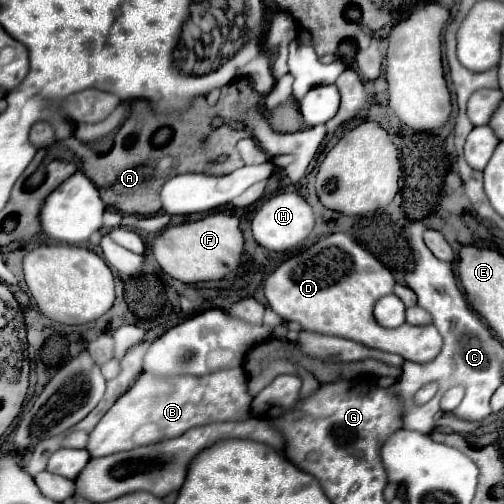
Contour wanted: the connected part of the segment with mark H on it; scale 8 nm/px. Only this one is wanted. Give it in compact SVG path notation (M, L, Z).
M298 192L276 194L270 200L264 200L252 218L252 234L256 242L272 252L286 252L302 244L314 228L314 212L308 202Z

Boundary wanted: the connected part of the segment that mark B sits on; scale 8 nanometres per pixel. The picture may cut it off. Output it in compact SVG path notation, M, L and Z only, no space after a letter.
M242 368L218 370L204 378L158 378L154 374L140 374L134 386L116 400L116 404L90 432L86 448L92 458L98 458L176 438L194 426L226 420L246 420L250 418L250 402L252 398L246 392L246 374Z

